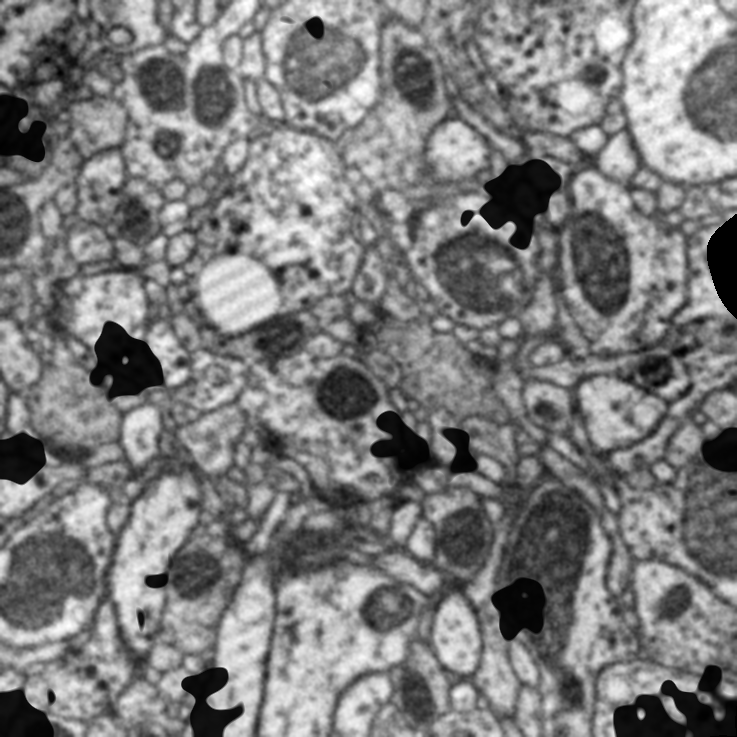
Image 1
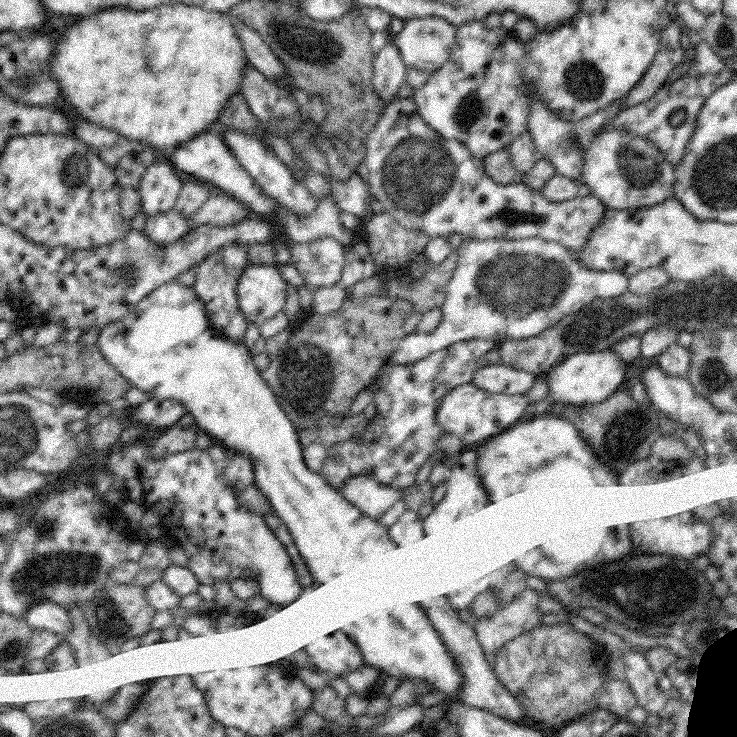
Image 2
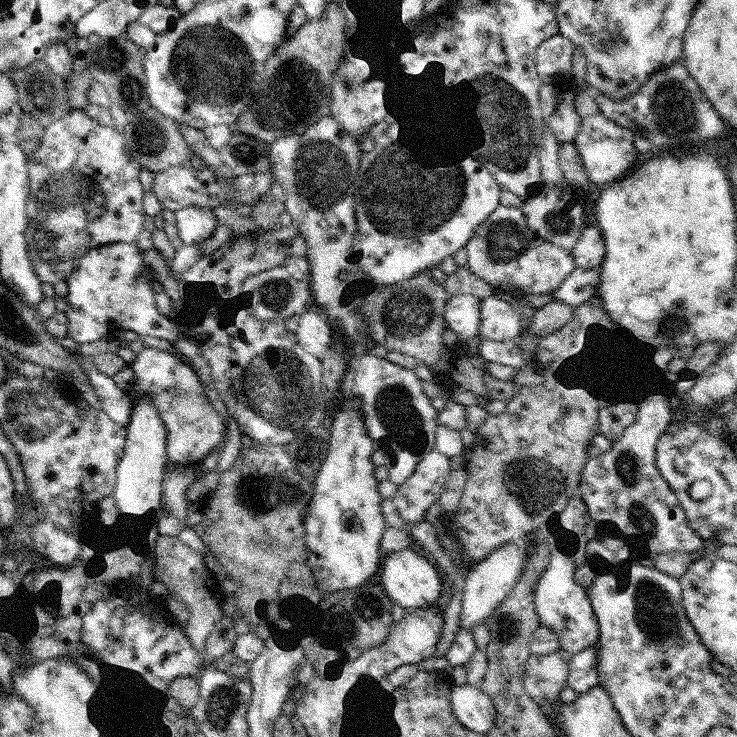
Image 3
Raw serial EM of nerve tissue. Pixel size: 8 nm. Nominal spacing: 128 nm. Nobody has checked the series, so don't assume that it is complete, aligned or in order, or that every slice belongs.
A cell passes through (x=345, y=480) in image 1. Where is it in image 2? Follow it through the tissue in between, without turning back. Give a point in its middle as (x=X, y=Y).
(x=409, y=440)

